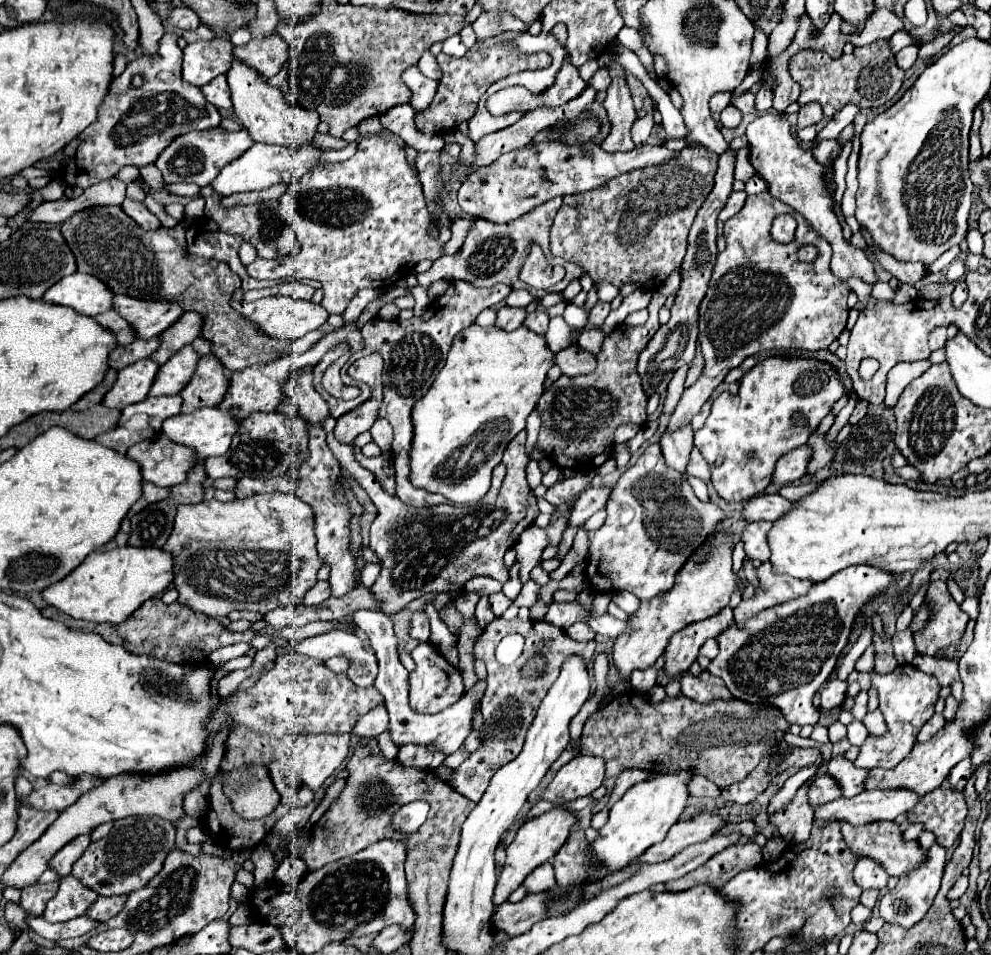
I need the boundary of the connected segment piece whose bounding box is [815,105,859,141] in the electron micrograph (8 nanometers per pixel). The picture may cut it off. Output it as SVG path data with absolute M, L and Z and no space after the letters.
M845 105L837 115L833 115L833 119L823 127L823 131L817 133L817 139L815 139L815 141L837 139L839 133L841 133L849 123L853 123L853 117L857 115L857 111L859 111L857 105Z

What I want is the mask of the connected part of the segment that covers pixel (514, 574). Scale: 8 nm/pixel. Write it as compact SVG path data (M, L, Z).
M515 561L513 565L511 565L511 569L509 569L509 579L507 579L507 583L503 585L503 593L513 601L517 595L519 595L519 591L521 591L521 581L519 581L519 561Z

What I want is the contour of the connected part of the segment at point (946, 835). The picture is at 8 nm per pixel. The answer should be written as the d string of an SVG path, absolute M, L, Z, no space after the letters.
M943 783L935 791L927 793L923 801L907 813L907 817L911 823L919 821L925 825L927 831L933 831L939 845L951 847L965 825L965 797L963 793L947 789Z

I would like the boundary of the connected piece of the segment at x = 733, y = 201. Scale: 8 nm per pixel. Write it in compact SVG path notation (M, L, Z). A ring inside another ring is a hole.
M733 191L731 193L731 197L727 199L727 205L723 207L723 211L719 213L719 221L727 221L727 219L731 219L733 215L737 215L741 209L743 209L743 205L745 205L745 197L747 197L747 193L745 191Z

